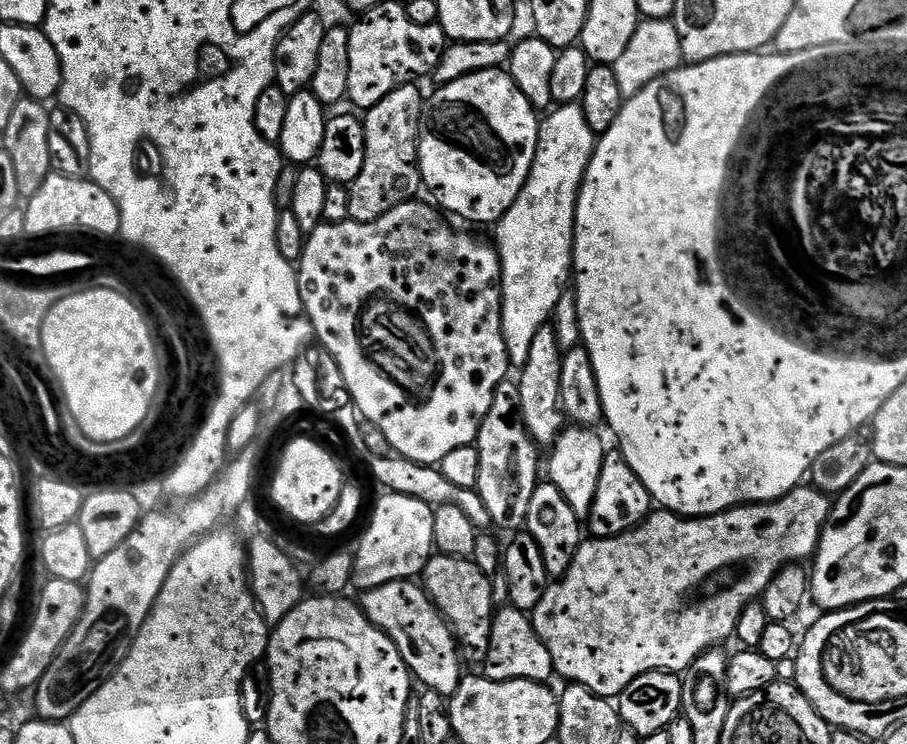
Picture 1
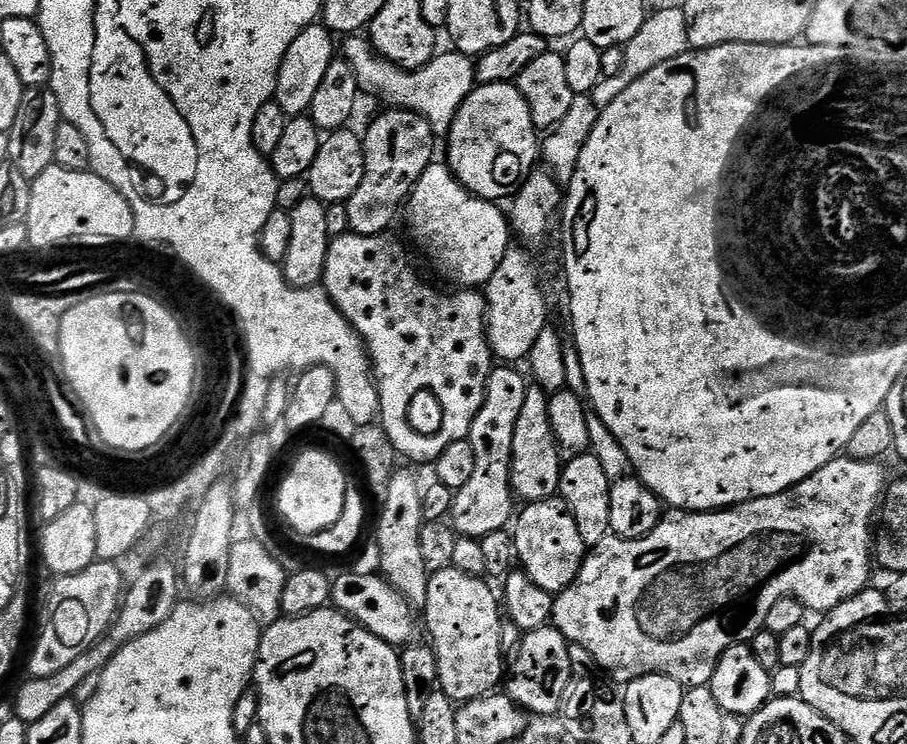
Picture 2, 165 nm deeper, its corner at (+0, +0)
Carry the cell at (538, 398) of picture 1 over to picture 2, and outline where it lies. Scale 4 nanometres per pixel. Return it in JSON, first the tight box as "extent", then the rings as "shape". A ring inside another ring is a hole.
{"extent":[510,387,562,505],"shape":[[[529,387],[522,410],[518,413],[518,426],[514,426],[514,446],[510,458],[510,482],[512,495],[517,501],[524,500],[525,505],[537,504],[553,499],[560,490],[560,470],[562,457],[560,448],[550,426],[549,393],[543,388]]]}

